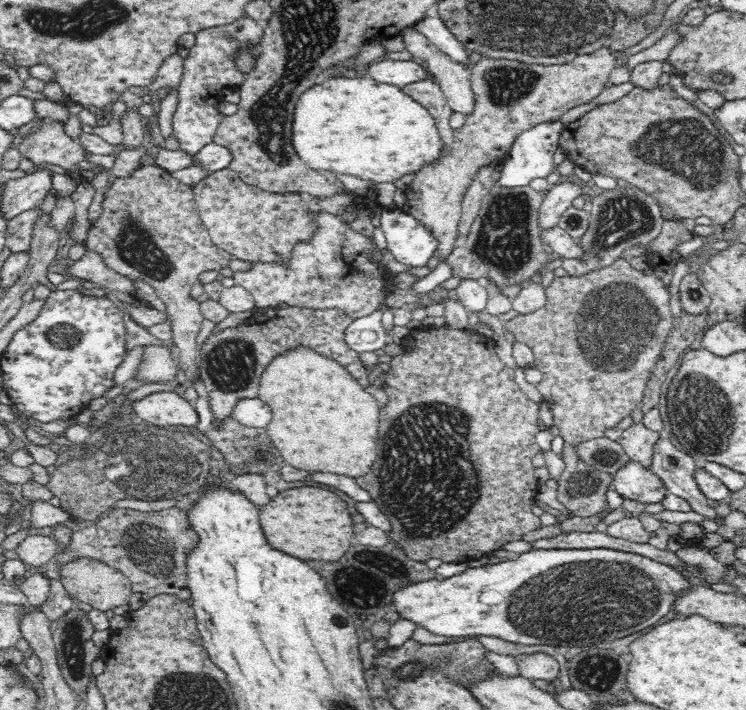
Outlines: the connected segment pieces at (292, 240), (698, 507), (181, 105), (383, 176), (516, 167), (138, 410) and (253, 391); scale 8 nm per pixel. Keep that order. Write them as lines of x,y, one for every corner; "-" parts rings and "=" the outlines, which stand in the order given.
229,166
209,174
192,188
194,201
200,213
200,218
206,229
208,229
212,242
230,253
233,258
248,261
249,263
281,262
281,264
288,264
288,262
292,260
294,246
296,246
298,242
308,242
308,240
314,236
314,232
318,230
318,223
314,220
316,220
316,216
318,216
320,212
339,216
342,222
351,224
354,223
354,218
358,216
358,211
361,210
361,207
362,209
370,209
370,212
378,210
378,208
383,209
382,206
376,204
373,196
369,199
358,198
350,191
334,194
334,196
330,196
330,198
319,198
318,196
296,192
267,192
253,186
253,184
246,184
238,177
238,173
=
660,437
654,443
651,470
662,479
668,494
682,497
688,501
690,510
702,514
704,519
713,519
720,526
723,518
708,505
707,496
695,481
698,467
699,462
676,448
668,437
=
244,16
224,24
196,32
194,46
183,60
182,81
178,87
178,105
172,118
173,136
180,143
179,149
195,155
203,146
213,142
219,125
219,114
212,104
219,103
224,90
239,90
247,74
239,72
235,55
244,46
256,46
262,40
264,24
=
332,77
300,96
294,116
292,145
298,157
314,170
358,176
371,184
394,182
406,174
414,174
424,166
438,162
444,148
436,122
428,109
405,94
400,87
382,84
368,77
=
559,120
542,122
542,124
536,124
534,128
522,132
511,146
496,186
501,186
501,188
527,186
534,178
546,178
548,174
558,172
560,168
554,162
554,152
559,147
558,140
564,128
565,125
=
174,391
154,392
130,406
139,418
159,427
197,426
199,422
192,403
=
281,306
257,309
247,321
218,334
212,334
199,350
198,369
209,394
213,420
222,422
232,416
234,406
243,398
258,397
259,380
272,358
292,348
314,349
318,354
339,362
364,389
369,386
369,368
362,365
360,353
345,342
345,330
352,317
340,309
310,309

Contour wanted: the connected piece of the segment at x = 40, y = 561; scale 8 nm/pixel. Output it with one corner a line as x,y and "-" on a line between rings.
28,536
20,543
18,549
14,550
20,557
20,561
32,567
45,566
52,558
57,555
57,542
47,536

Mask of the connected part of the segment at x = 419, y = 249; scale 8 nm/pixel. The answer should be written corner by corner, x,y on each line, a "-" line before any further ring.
401,209
384,210
380,226
387,248
402,265
426,266
438,246
435,236
422,223

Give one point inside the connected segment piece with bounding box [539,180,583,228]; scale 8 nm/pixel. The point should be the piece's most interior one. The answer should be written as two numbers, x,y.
559,197

